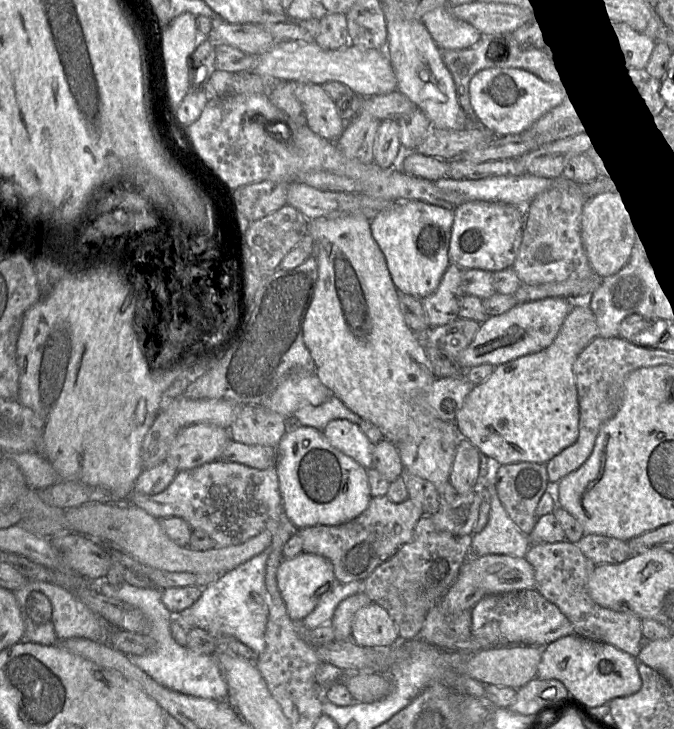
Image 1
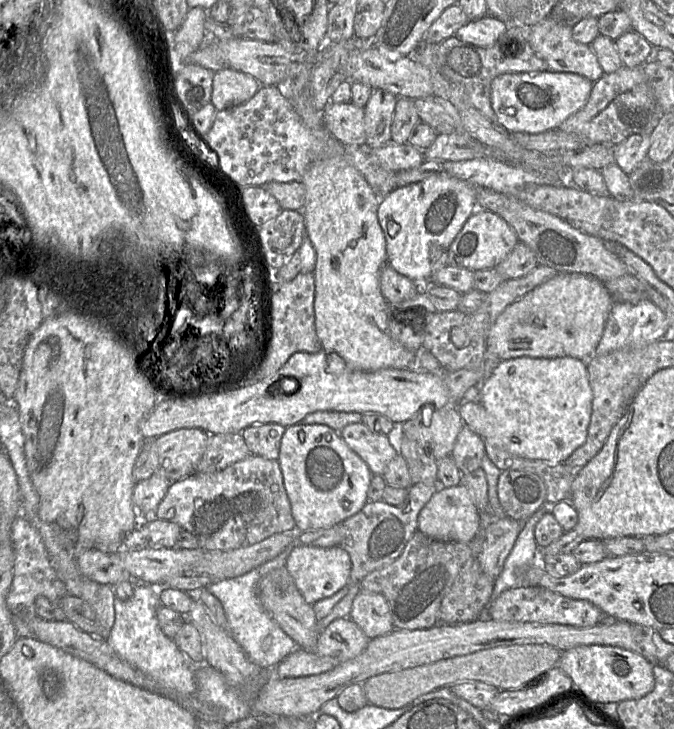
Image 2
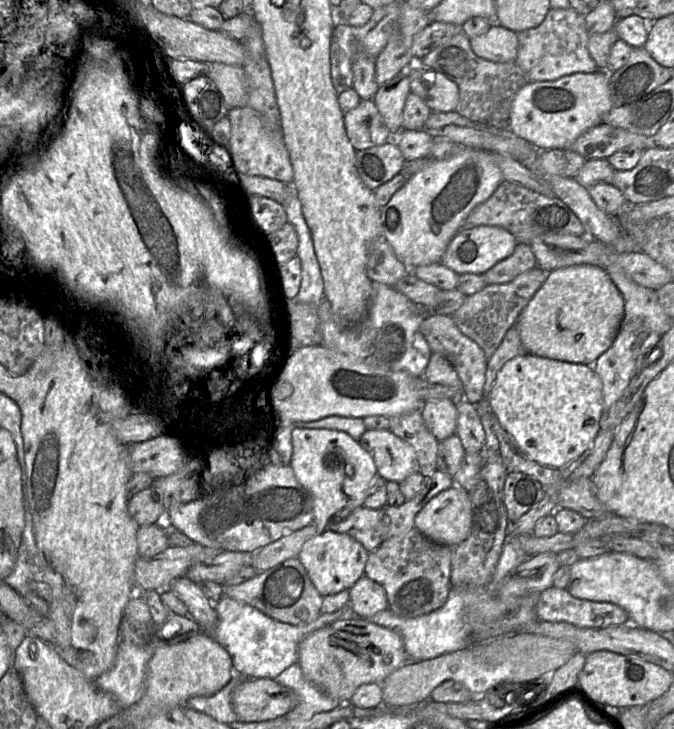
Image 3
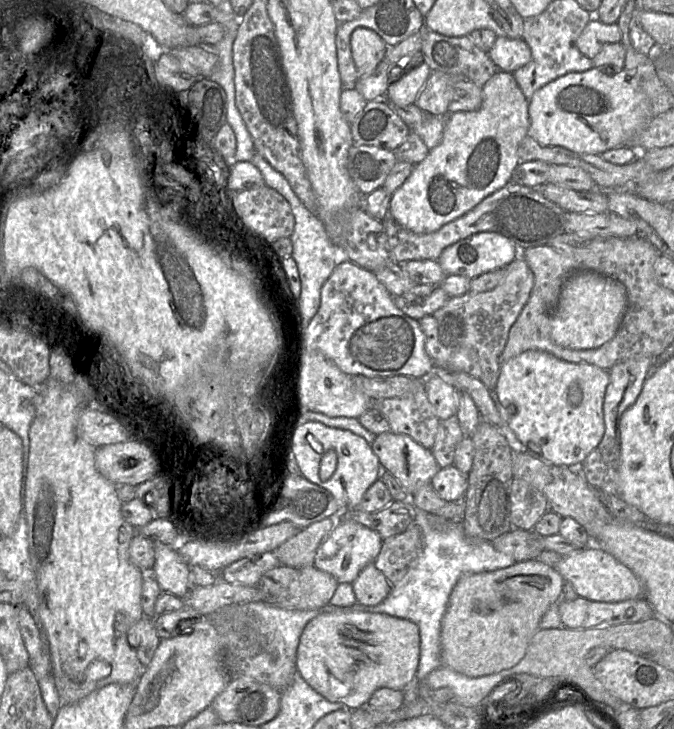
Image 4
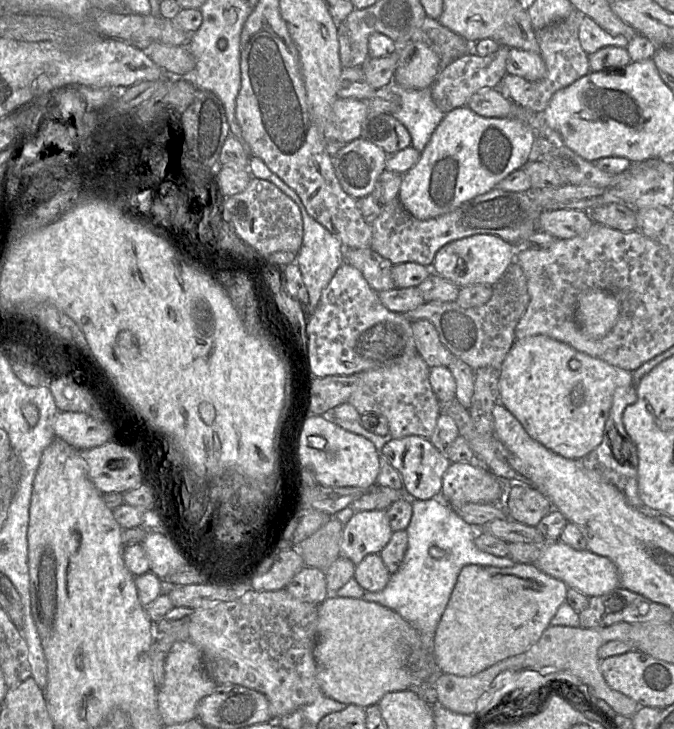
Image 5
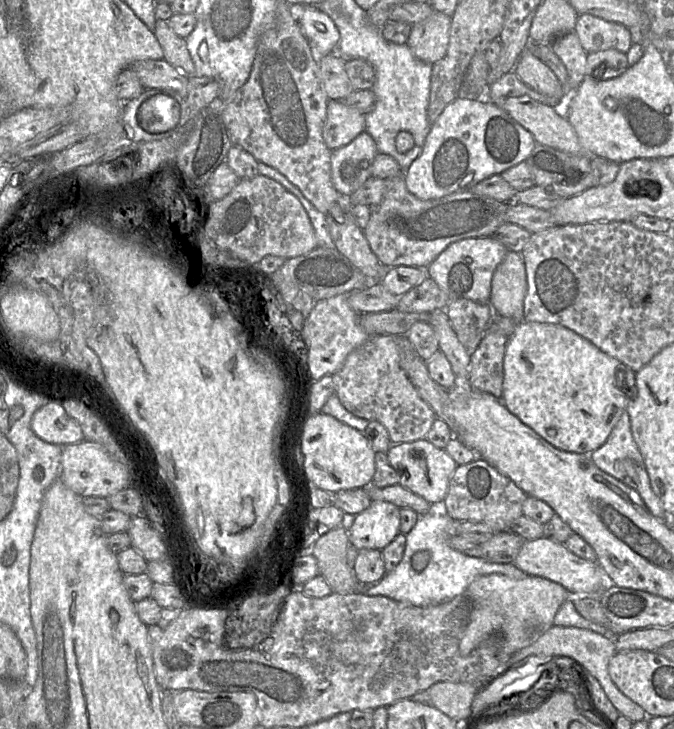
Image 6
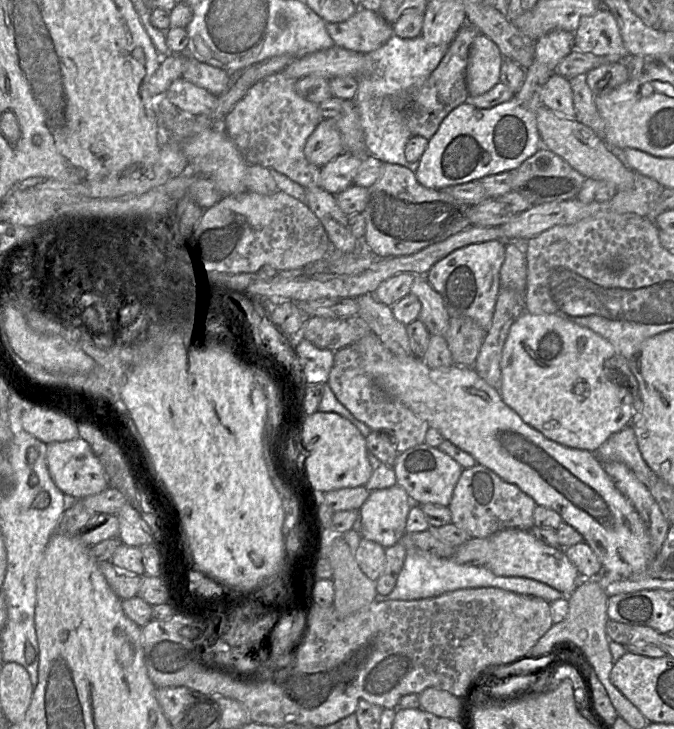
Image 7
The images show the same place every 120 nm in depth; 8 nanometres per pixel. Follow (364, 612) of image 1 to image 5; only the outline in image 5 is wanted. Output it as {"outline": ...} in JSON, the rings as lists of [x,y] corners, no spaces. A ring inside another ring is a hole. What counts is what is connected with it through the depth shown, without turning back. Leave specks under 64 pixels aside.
{"outline":[[[379,553],[366,555],[355,566],[353,577],[361,587],[369,592],[383,590],[390,580],[390,572],[385,566]]]}

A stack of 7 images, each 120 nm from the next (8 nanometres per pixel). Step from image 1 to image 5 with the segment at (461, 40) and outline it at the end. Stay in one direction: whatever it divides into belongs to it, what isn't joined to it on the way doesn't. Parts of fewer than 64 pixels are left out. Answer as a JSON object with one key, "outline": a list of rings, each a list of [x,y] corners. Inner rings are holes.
{"outline":[[[510,48],[506,69],[509,74],[528,81],[543,79],[547,71],[545,62],[539,54],[517,48]]]}

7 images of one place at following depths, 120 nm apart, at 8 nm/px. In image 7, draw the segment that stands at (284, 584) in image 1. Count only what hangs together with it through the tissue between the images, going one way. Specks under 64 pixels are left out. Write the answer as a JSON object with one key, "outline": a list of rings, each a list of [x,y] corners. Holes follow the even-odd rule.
{"outline":[[[394,486],[370,491],[358,510],[362,538],[384,548],[398,543],[405,533],[405,524],[412,501],[404,488]]]}

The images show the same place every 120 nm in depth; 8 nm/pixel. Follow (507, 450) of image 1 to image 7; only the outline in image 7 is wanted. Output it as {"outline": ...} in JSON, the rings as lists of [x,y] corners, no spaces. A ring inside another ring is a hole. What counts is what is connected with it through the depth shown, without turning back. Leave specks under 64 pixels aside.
{"outline":[[[526,311],[516,319],[516,321],[510,327],[507,339],[504,343],[502,350],[502,357],[500,362],[501,367],[501,385],[500,395],[503,402],[514,410],[520,418],[529,426],[539,431],[547,439],[554,441],[560,445],[568,448],[574,448],[579,450],[586,450],[595,453],[596,450],[614,433],[622,430],[624,427],[629,426],[632,417],[636,413],[635,407],[633,407],[633,395],[626,382],[624,375],[621,374],[622,368],[628,370],[629,361],[623,356],[619,355],[614,346],[605,338],[592,330],[580,326],[576,323],[563,319],[556,315],[533,315]]]}

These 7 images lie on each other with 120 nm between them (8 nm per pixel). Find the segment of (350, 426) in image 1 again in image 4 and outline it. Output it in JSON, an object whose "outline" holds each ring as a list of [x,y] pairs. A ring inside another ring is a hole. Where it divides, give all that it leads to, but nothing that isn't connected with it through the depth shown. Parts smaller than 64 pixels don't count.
{"outline":[[[390,430],[378,434],[371,444],[371,448],[381,466],[390,472],[409,494],[409,499],[419,486],[430,484],[431,479],[440,469],[431,449],[423,447],[406,434],[393,433]]]}

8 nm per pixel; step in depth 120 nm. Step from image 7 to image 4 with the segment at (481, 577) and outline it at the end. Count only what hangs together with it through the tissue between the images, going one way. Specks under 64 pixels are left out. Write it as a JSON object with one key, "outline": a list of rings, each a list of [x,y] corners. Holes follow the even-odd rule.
{"outline":[[[418,510],[415,523],[422,531],[423,548],[411,562],[404,577],[391,585],[388,596],[381,603],[373,606],[359,603],[353,592],[352,583],[345,582],[338,584],[329,604],[356,611],[385,613],[414,622],[420,635],[419,664],[414,678],[407,687],[412,687],[413,693],[418,698],[428,700],[431,698],[431,689],[426,683],[426,677],[441,665],[442,620],[453,587],[464,574],[491,572],[509,567],[516,561],[496,550],[489,541],[467,537],[460,524],[438,525],[435,516]]]}

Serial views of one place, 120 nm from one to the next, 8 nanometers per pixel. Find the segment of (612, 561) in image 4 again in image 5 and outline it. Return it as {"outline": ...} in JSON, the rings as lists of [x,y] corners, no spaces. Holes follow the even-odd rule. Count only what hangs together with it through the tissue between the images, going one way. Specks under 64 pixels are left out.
{"outline":[[[559,540],[546,541],[540,546],[542,551],[534,565],[545,574],[563,581],[569,588],[587,597],[595,597],[620,586],[616,566],[608,558],[592,553],[588,549],[576,550]]]}

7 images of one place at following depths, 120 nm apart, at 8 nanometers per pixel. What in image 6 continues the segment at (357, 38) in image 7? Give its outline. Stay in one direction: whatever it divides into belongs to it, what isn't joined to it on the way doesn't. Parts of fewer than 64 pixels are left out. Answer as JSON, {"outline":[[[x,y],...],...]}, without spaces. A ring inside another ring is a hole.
{"outline":[[[290,5],[291,13],[305,35],[314,60],[336,52],[340,32],[333,20],[316,6]]]}

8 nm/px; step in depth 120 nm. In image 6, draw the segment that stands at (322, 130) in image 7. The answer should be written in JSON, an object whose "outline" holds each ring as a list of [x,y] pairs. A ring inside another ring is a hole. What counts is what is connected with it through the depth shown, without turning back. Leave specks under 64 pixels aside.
{"outline":[[[343,101],[328,102],[323,138],[330,150],[346,146],[365,130],[365,114]]]}

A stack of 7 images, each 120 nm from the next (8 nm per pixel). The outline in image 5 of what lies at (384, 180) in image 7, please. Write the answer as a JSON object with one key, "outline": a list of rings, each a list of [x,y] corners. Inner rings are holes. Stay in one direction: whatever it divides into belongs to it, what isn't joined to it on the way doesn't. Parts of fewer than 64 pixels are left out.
{"outline":[[[494,188],[476,196],[453,211],[428,220],[411,215],[397,198],[383,206],[381,213],[371,224],[371,248],[393,265],[406,262],[431,267],[435,255],[447,243],[477,234],[496,235],[517,245],[540,230],[541,208],[527,192],[510,192]]]}

